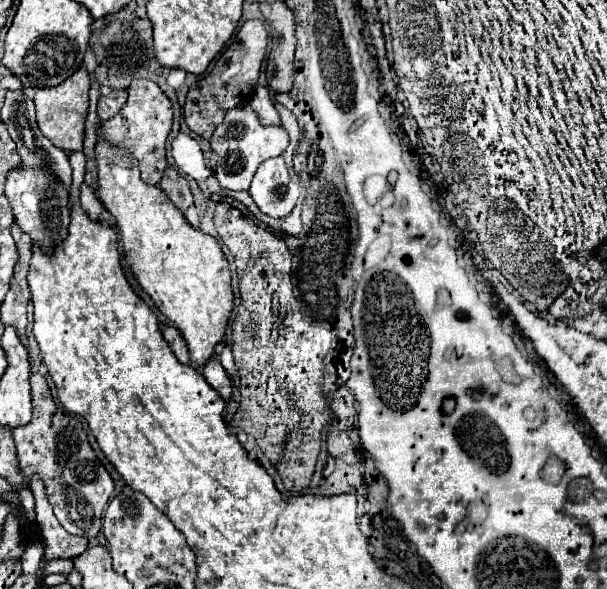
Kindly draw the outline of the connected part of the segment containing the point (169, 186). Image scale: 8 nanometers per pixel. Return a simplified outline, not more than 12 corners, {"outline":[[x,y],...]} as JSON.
{"outline":[[166,168],[160,188],[182,214],[194,204],[184,176]]}

